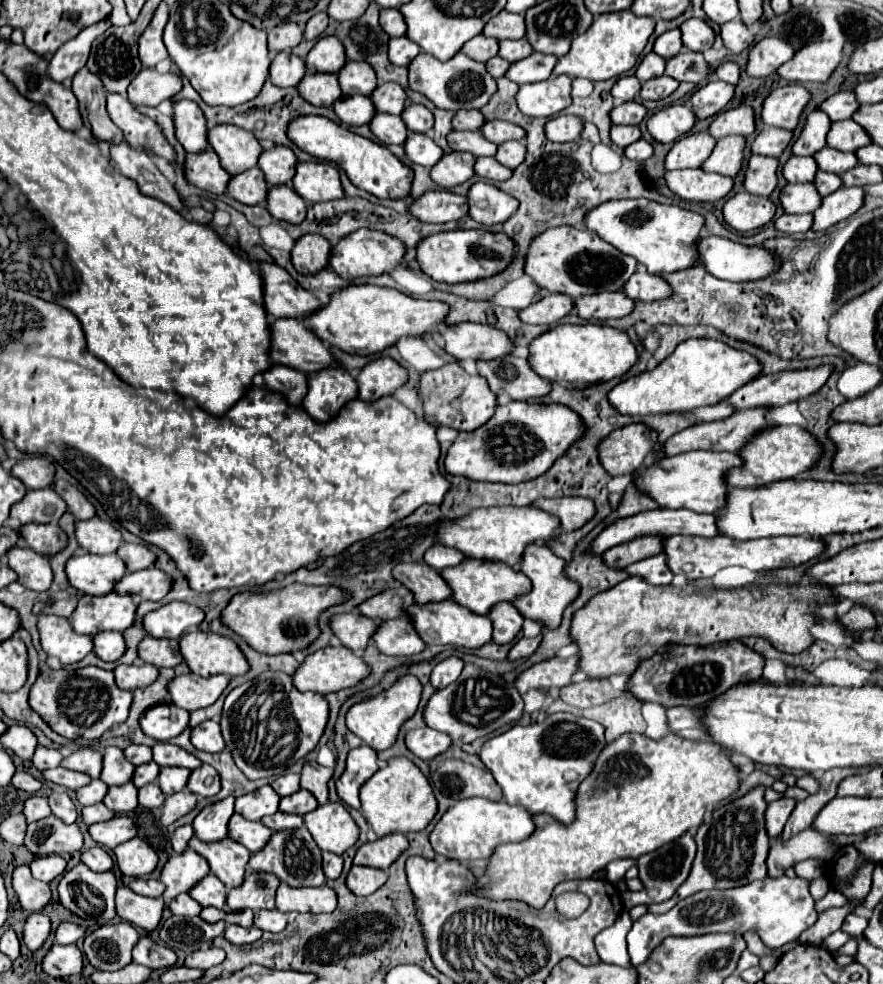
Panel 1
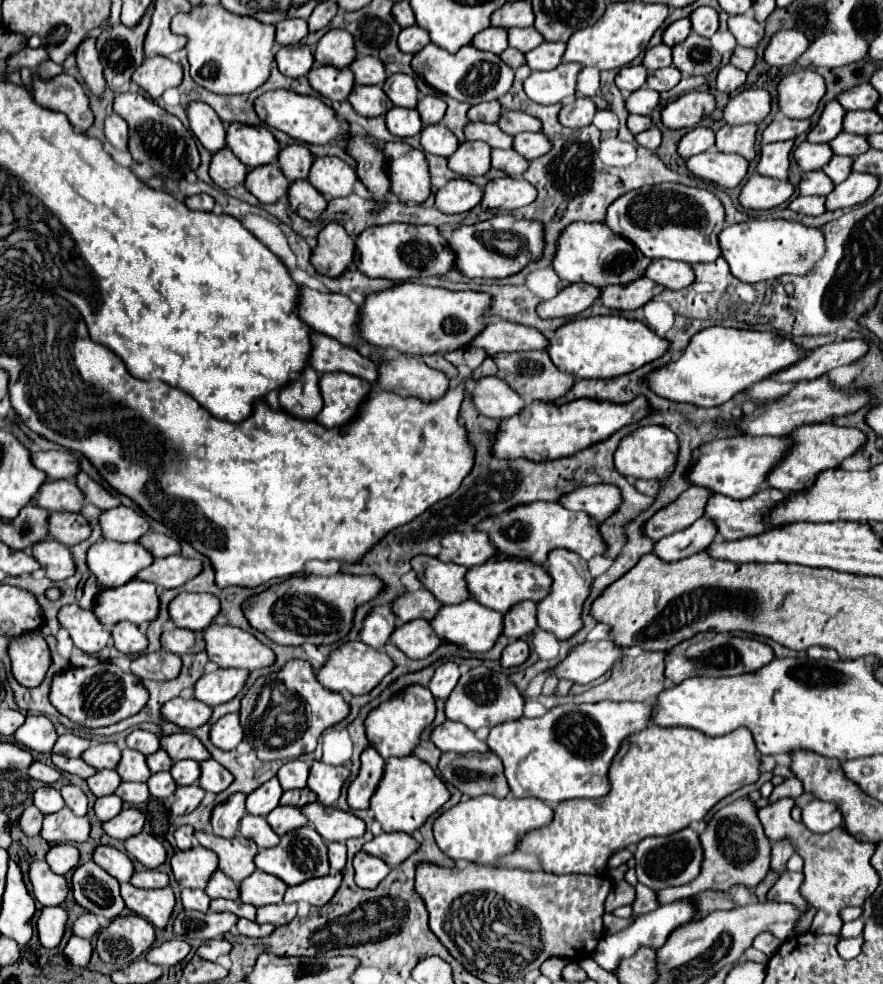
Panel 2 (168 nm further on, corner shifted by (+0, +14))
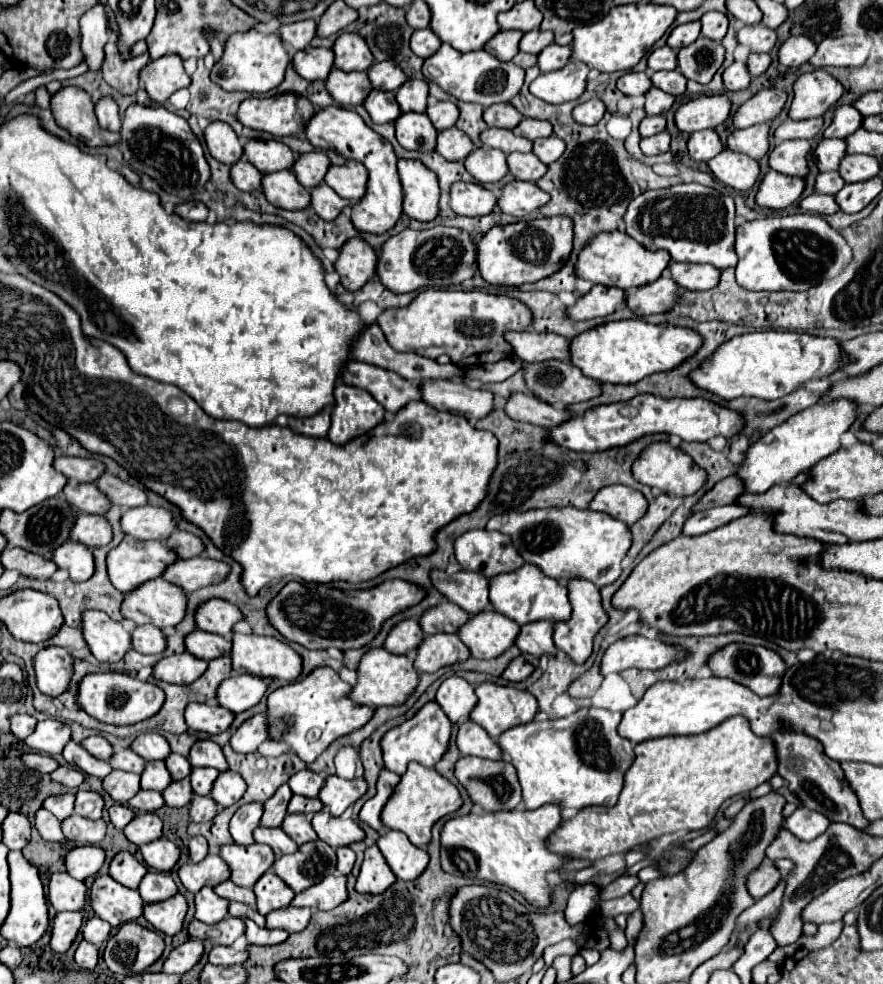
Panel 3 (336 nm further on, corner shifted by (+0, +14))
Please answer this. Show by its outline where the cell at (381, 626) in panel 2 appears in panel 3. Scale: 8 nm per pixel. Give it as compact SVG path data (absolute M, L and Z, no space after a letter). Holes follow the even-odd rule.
M404 620L400 622L386 638L384 648L392 654L406 654L408 650L416 650L424 642L424 632L418 620Z

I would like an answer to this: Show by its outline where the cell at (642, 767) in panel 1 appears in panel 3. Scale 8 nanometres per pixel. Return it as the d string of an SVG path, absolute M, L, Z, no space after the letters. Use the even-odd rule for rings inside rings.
M734 716L712 728L710 732L696 736L664 736L636 744L634 748L636 760L632 768L626 772L624 788L614 808L586 808L578 812L568 822L562 822L560 828L550 836L550 848L556 854L564 854L578 860L596 862L610 854L630 852L636 846L644 846L650 840L656 840L664 834L672 834L678 830L700 830L706 828L718 808L732 796L746 794L756 786L768 782L778 772L778 756L776 746L770 738L756 736L750 728L750 722L742 716Z

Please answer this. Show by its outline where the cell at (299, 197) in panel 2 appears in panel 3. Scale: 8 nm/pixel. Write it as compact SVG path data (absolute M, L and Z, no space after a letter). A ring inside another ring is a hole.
M320 184L320 188L312 190L312 204L314 212L324 220L334 220L346 206L348 200L340 198L328 184Z

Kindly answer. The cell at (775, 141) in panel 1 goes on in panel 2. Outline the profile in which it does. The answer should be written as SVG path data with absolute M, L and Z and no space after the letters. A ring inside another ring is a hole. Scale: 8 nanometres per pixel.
M774 118L762 132L762 142L782 142L794 140L796 136L808 132L810 120L792 120L792 118Z

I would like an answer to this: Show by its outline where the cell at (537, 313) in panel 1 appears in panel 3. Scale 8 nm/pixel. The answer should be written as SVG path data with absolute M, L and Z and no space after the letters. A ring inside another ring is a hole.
M594 286L586 296L582 296L568 312L574 320L590 320L616 312L626 302L626 292L622 288Z

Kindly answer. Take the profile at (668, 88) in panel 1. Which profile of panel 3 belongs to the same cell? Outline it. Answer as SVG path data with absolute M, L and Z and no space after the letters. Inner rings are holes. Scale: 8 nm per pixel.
M672 70L672 72L656 72L652 76L652 84L672 96L678 96L678 94L684 94L686 92L686 78L678 72L678 70Z

